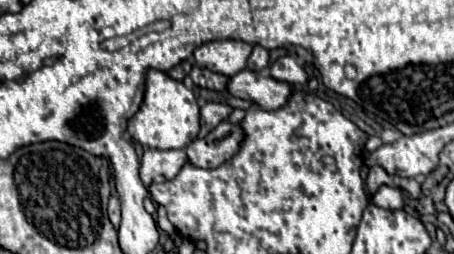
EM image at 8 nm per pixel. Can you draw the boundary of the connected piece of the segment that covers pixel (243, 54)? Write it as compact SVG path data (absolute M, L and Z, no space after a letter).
M214 40L194 50L194 60L200 68L208 68L218 74L234 76L246 68L252 46L242 40Z

